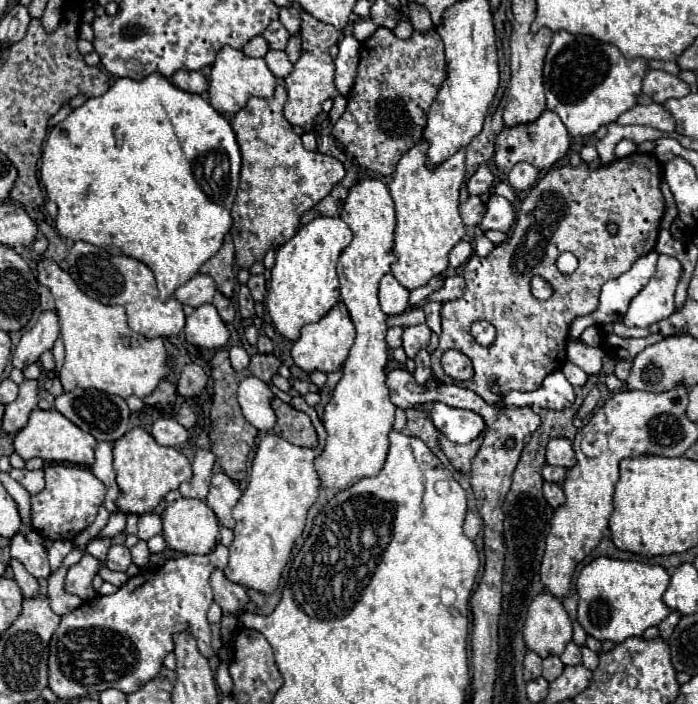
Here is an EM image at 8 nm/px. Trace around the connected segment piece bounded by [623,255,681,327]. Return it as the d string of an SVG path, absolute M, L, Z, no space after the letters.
M659 255L657 271L653 279L633 297L629 311L623 317L627 327L649 327L661 319L667 319L673 311L673 295L677 287L677 277L681 277L681 265L673 257Z

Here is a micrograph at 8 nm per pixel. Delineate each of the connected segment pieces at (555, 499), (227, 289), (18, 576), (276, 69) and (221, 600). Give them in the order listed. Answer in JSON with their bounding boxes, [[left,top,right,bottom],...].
[[543,481,565,509],[201,235,235,297],[9,559,39,599],[265,51,293,77],[211,569,249,613]]

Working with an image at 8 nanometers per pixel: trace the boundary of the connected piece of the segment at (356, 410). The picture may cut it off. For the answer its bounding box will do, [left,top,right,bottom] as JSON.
[315,179,397,489]

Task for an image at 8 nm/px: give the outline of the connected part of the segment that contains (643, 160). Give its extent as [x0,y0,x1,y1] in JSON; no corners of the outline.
[431,153,665,405]

